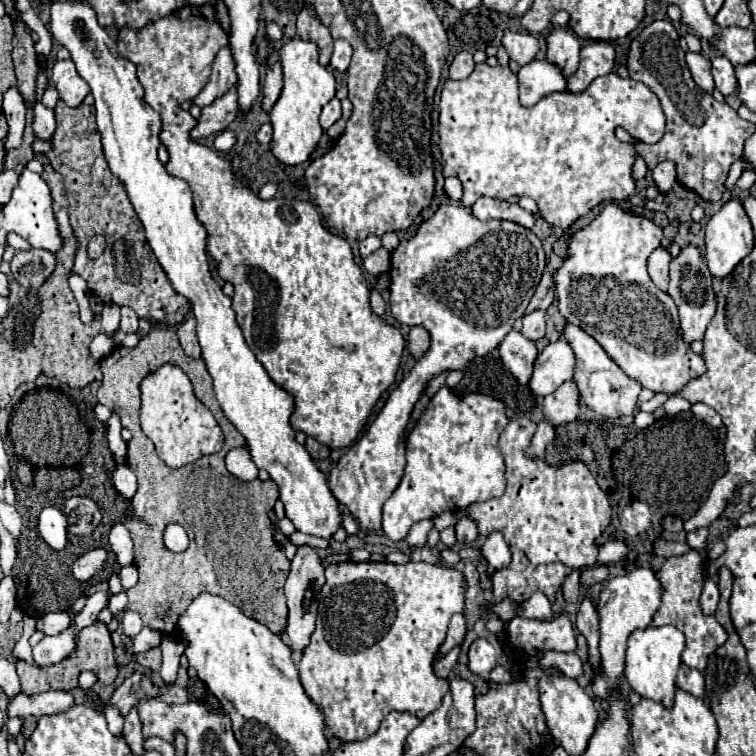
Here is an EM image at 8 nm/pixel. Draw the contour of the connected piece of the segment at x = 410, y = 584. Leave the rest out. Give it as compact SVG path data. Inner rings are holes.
M345 561L341 565L329 565L325 577L327 583L321 589L317 629L297 663L301 685L307 697L323 711L325 725L339 741L349 743L373 735L391 711L411 713L419 719L433 713L441 705L441 697L449 691L449 681L433 673L433 663L445 641L451 617L465 609L463 575L445 565L437 567L413 561L405 565Z

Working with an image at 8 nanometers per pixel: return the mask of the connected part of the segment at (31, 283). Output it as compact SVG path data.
M45 249L19 251L11 261L11 275L23 287L41 287L53 269L55 255Z

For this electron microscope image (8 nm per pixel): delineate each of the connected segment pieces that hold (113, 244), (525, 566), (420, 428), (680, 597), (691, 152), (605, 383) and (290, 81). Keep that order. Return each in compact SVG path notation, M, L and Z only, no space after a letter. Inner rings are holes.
M59 99L57 105L55 105L55 119L57 119L57 129L51 137L53 149L47 151L45 157L49 159L51 167L63 177L67 199L69 199L71 227L73 227L73 233L77 237L77 255L75 255L75 265L73 265L71 273L83 277L87 281L89 293L99 297L105 305L107 303L115 303L119 307L127 305L141 319L149 319L151 323L157 323L157 325L177 327L179 323L185 321L185 317L191 311L189 299L185 299L183 295L179 295L173 289L171 281L167 279L167 273L161 269L159 261L153 257L153 251L149 249L149 245L145 241L141 221L137 221L137 215L133 213L133 205L129 205L129 199L125 197L125 189L123 189L121 181L117 181L117 177L113 177L113 173L109 173L109 167L105 165L101 139L99 139L99 133L97 133L95 117L93 117L93 105L81 103L79 107L71 109ZM93 233L95 235L101 233L101 235L107 237L107 249L103 251L103 255L99 259L89 259L87 257L87 241L93 237Z
M511 547L511 553L511 565L493 573L495 599L501 601L509 597L517 603L523 603L531 597L533 591L543 591L549 601L553 601L557 589L567 577L567 567L561 563L531 565L525 553L521 553L517 547Z
M447 385L441 387L407 437L405 475L383 507L385 535L401 541L423 519L435 519L443 511L455 513L471 503L501 497L505 491L505 463L497 441L507 421L501 401L481 393L457 397Z
M689 551L687 555L681 555L681 557L669 557L663 563L663 567L657 571L657 579L663 587L661 605L657 613L653 615L653 623L651 623L653 627L673 625L685 635L687 649L683 653L683 665L687 665L689 669L697 669L697 671L705 671L709 655L715 653L715 649L727 641L727 631L719 625L719 621L713 615L705 615L701 611L699 595L701 595L703 579L705 579L703 567L705 563L697 551Z
M663 19L647 25L633 41L629 55L629 77L649 85L649 89L659 97L661 107L667 117L667 129L659 143L645 145L637 143L637 153L645 159L647 167L653 171L657 163L665 159L673 159L677 163L677 179L687 189L695 191L703 201L717 203L725 193L721 181L709 183L703 179L703 165L707 159L717 159L723 165L723 175L727 175L733 161L743 157L745 139L755 133L755 125L743 121L737 111L733 111L727 103L715 101L709 93L701 91L693 81L691 73L685 65L685 51L679 47L679 35L675 27Z
M563 323L561 337L571 345L571 349L575 353L573 381L577 383L581 401L589 409L599 411L601 415L607 415L607 417L623 417L623 415L633 413L637 407L637 395L641 393L641 385L637 385L637 381L629 379L623 373L623 369L607 355L607 351L591 335L587 335L581 327L577 327L573 323Z
M291 39L281 47L281 65L283 65L283 91L273 105L269 117L273 125L273 139L271 151L273 155L285 165L299 165L309 159L311 151L315 149L321 137L319 115L323 105L327 105L335 97L335 77L319 63L319 47L313 41Z

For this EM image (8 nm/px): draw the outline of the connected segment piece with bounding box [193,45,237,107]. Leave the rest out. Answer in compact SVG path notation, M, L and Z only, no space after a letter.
M225 45L215 61L213 61L213 73L209 83L205 85L205 89L197 95L197 99L193 99L193 105L197 107L205 107L211 105L219 95L223 95L231 85L237 83L237 73L235 73L235 59L231 53L231 47Z

